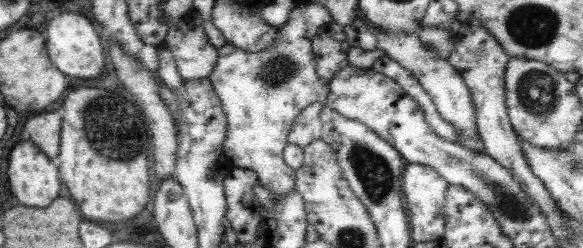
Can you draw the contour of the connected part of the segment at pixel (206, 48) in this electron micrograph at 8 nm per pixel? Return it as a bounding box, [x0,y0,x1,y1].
[165,22,218,79]

